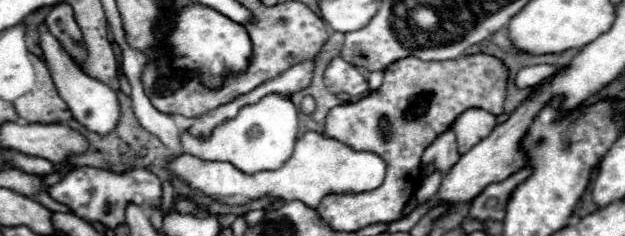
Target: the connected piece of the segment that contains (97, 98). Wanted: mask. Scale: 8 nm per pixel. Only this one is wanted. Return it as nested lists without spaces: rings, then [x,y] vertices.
[[[40,24],[40,26],[38,26],[38,32],[40,32],[40,48],[42,48],[42,52],[44,52],[44,62],[46,62],[48,70],[50,70],[50,74],[52,74],[52,80],[54,80],[54,84],[56,84],[58,94],[60,94],[60,96],[64,98],[64,102],[68,104],[72,116],[74,116],[82,126],[86,126],[88,130],[92,130],[92,132],[96,132],[96,134],[100,134],[100,136],[112,132],[114,126],[116,126],[118,120],[120,120],[120,104],[118,104],[116,92],[114,92],[110,86],[102,84],[102,82],[96,82],[94,78],[88,78],[88,76],[78,68],[78,64],[70,60],[68,52],[62,48],[62,44],[48,32],[46,24]]]

